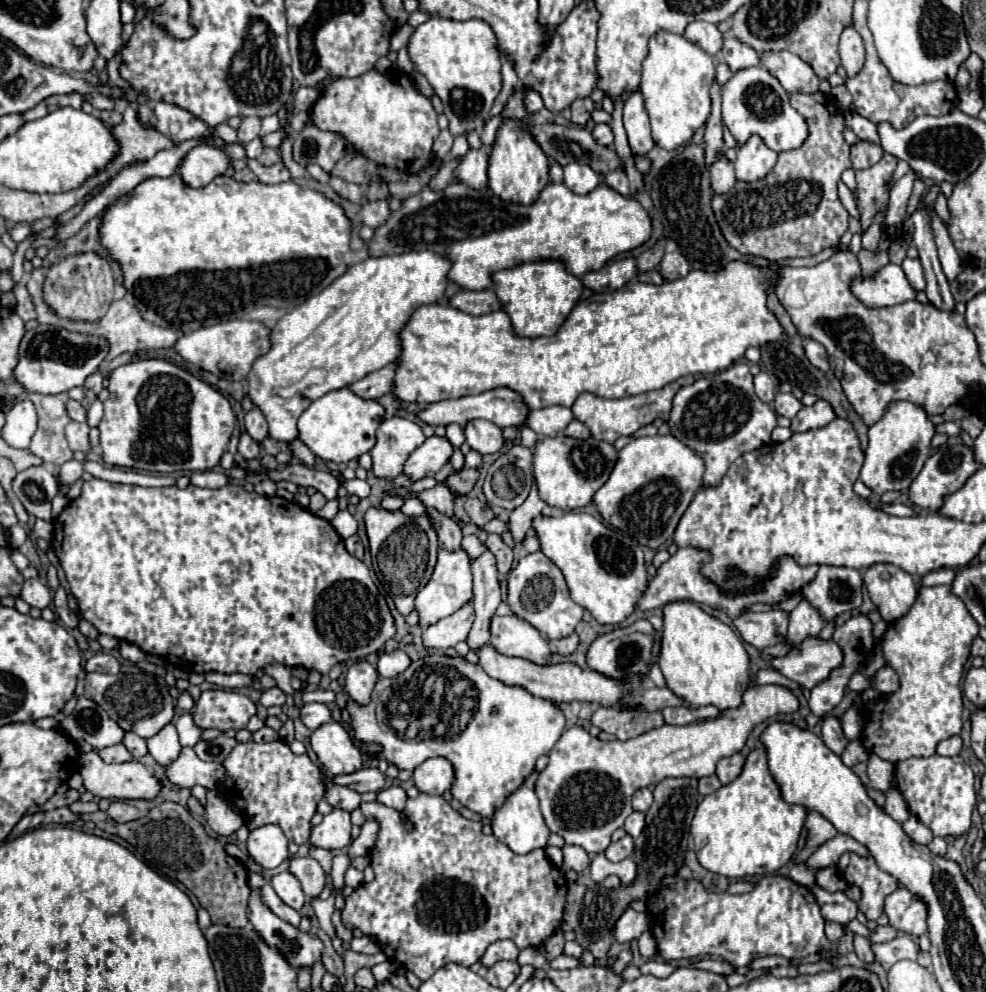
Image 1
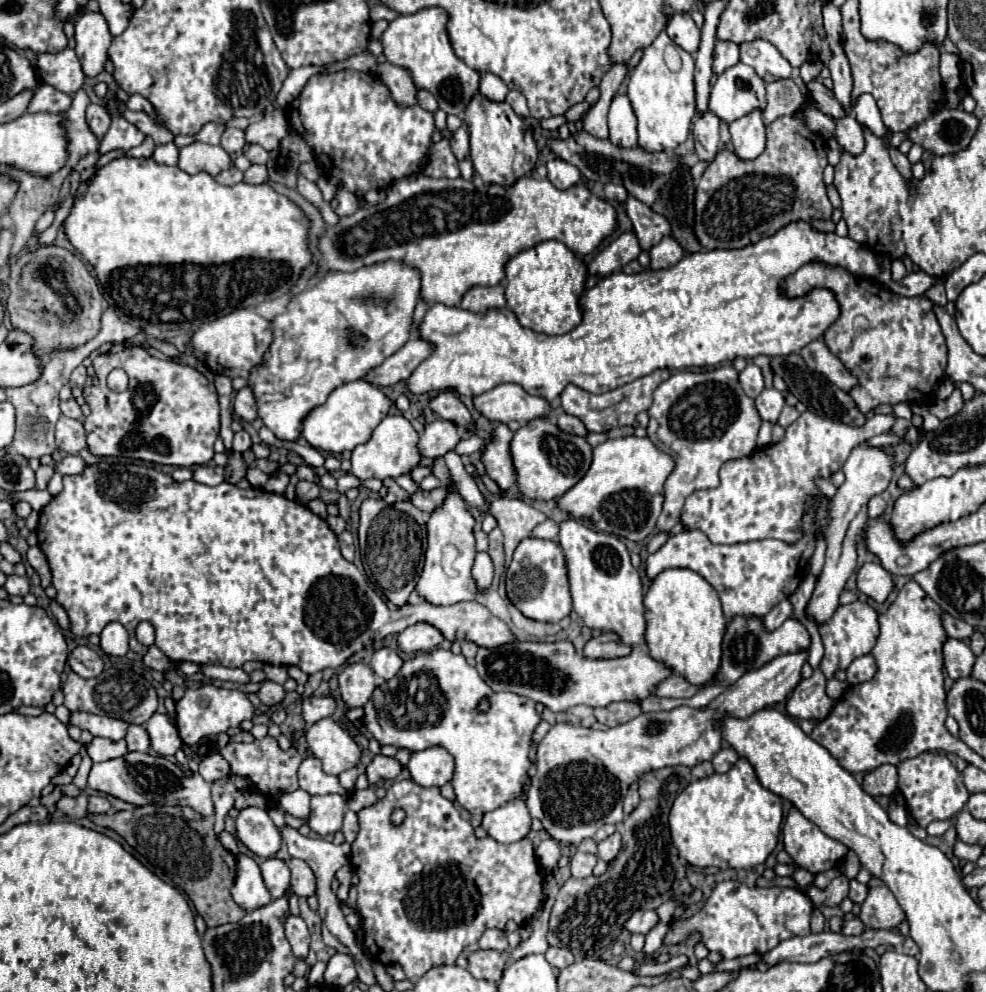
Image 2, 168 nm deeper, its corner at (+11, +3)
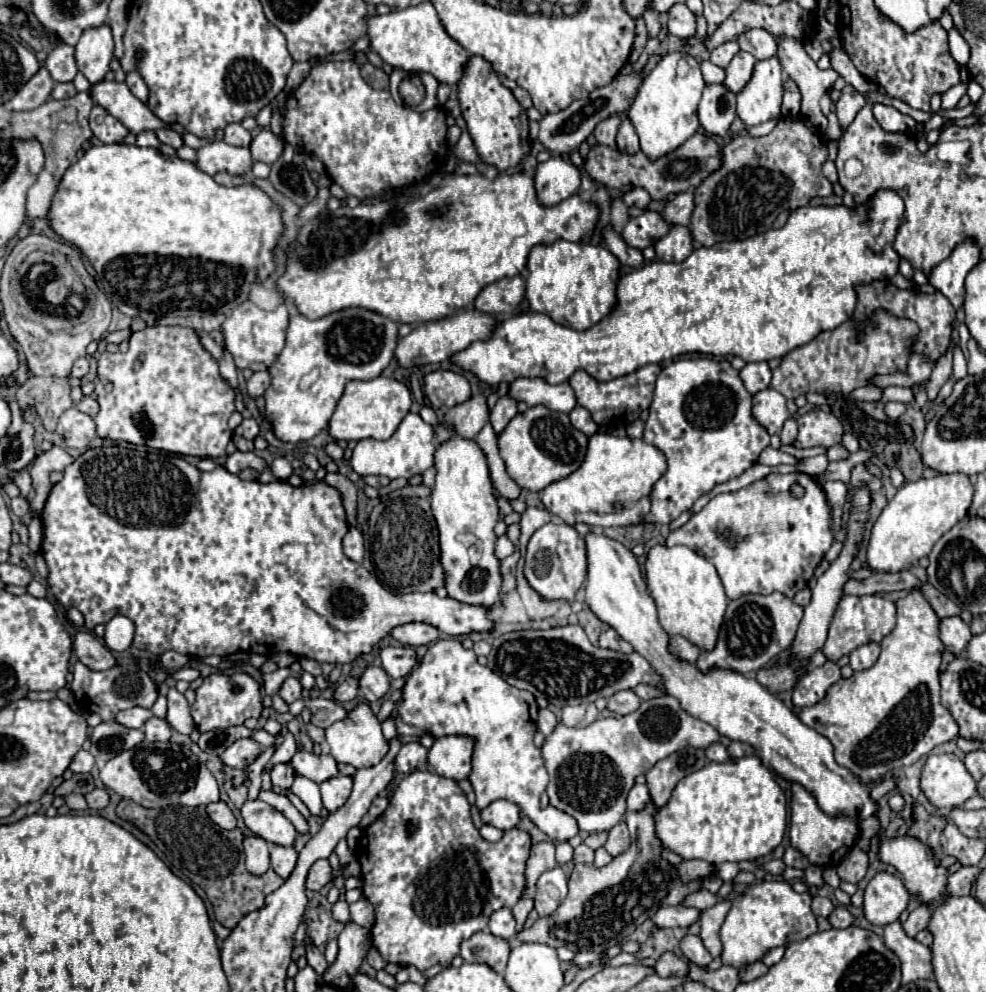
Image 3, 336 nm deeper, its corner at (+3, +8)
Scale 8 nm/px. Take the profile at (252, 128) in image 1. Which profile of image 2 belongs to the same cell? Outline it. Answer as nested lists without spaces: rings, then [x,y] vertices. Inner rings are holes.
[[[226,128],[220,140],[220,146],[228,152],[228,154],[240,154],[246,146],[246,138],[244,132],[238,128]]]

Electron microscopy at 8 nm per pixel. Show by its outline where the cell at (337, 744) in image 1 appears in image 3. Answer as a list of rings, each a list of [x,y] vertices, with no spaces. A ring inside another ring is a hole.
[[[358,705],[356,709],[350,711],[346,721],[336,721],[334,725],[330,725],[326,729],[326,743],[330,747],[330,755],[336,759],[336,763],[348,763],[348,765],[354,765],[356,769],[376,765],[388,751],[388,743],[382,735],[380,723],[368,705]]]

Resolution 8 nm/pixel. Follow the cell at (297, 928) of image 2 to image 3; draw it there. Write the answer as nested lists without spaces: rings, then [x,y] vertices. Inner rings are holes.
[[[310,937],[304,939],[304,947],[306,947],[306,959],[308,959],[308,965],[310,965],[318,975],[322,975],[322,973],[326,971],[326,967],[328,967],[324,955],[314,947],[314,943],[312,943]]]

